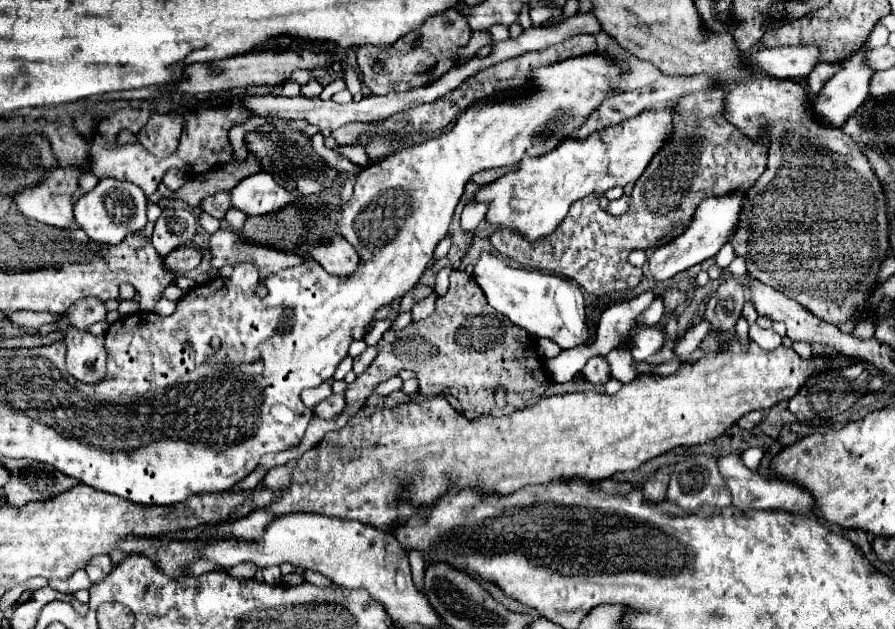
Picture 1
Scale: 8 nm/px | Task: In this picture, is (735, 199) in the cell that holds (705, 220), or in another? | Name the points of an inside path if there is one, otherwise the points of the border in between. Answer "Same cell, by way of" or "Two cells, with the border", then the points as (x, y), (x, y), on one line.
Same cell, by way of (721, 213)

